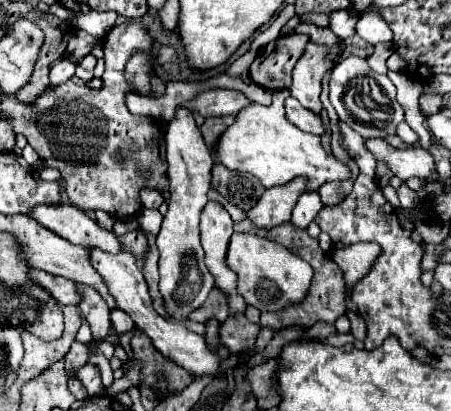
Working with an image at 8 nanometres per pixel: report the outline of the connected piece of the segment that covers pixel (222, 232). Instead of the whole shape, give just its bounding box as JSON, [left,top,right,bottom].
[201,202,245,312]

